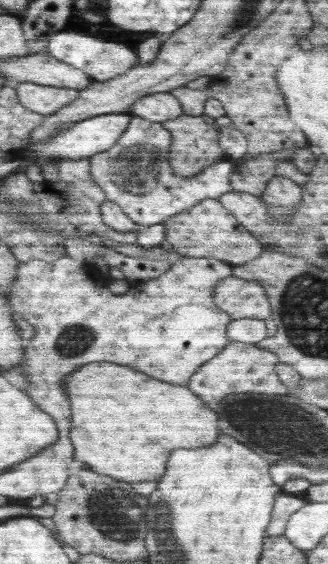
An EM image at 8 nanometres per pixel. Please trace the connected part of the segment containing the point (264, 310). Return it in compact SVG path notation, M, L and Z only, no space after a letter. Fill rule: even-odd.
M230 275L218 281L213 293L215 305L226 311L233 320L271 318L271 306L266 293L256 281Z

